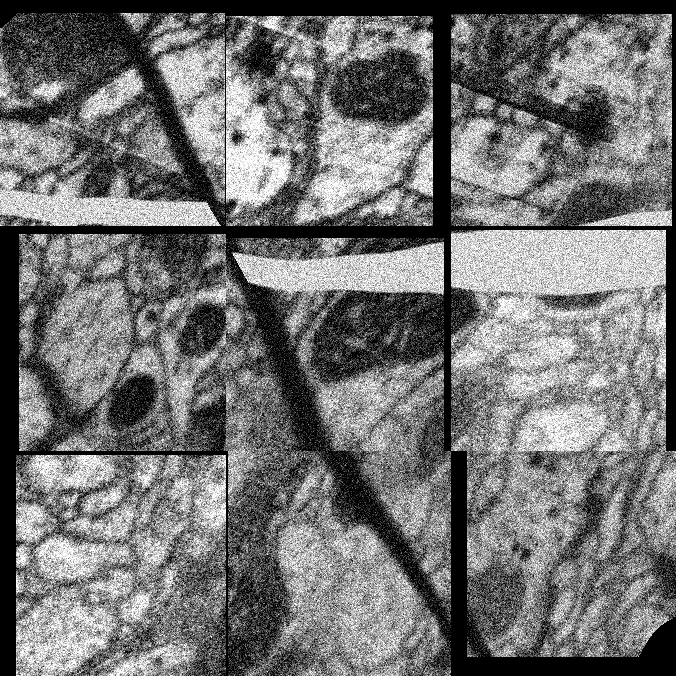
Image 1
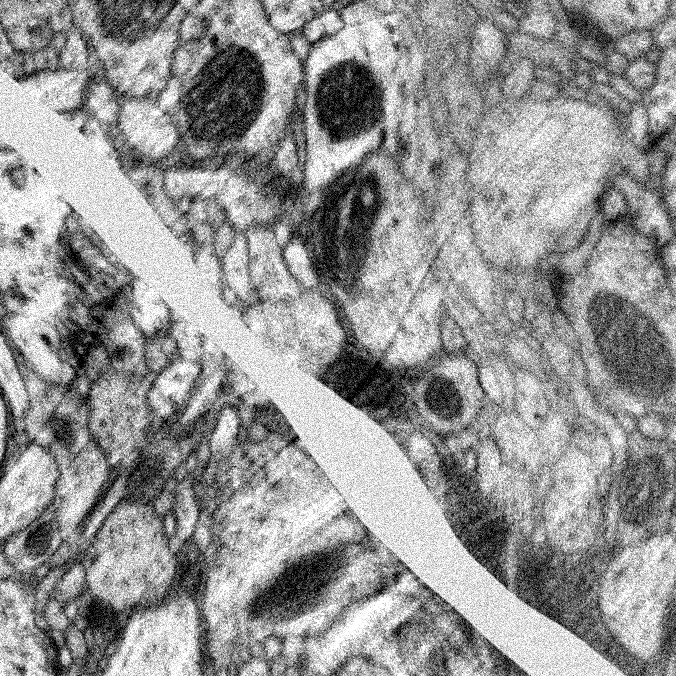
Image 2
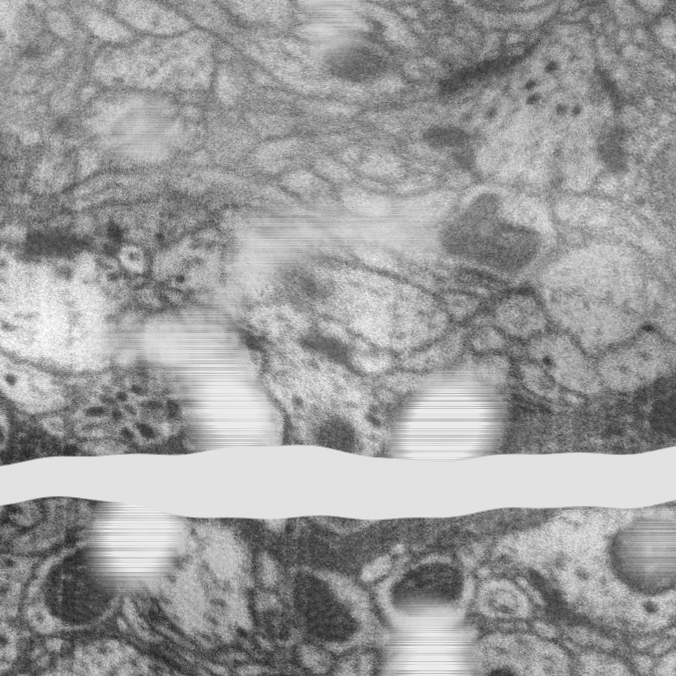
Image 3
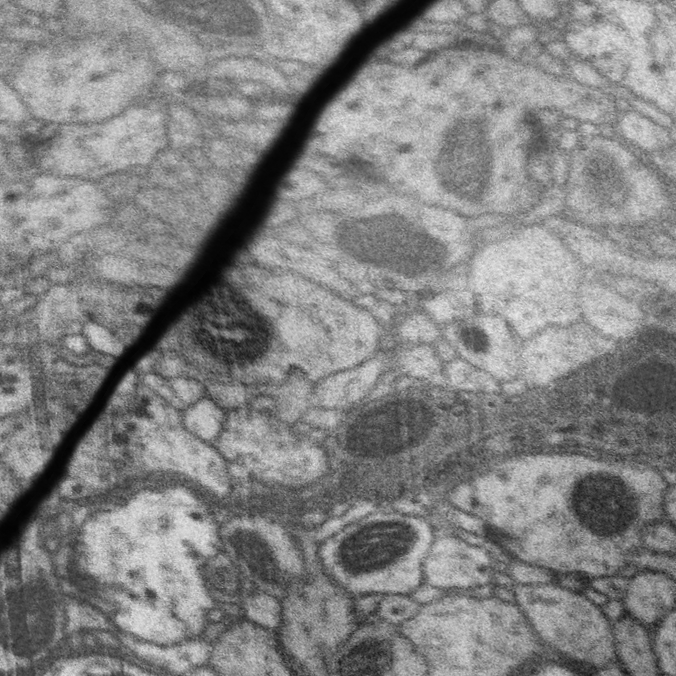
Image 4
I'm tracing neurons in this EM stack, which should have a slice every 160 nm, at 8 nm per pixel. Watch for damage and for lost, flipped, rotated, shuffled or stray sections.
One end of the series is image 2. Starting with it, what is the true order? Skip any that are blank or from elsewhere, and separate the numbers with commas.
2, 1, 4, 3

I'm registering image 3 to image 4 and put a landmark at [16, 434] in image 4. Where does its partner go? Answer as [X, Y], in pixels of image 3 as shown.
[41, 343]

